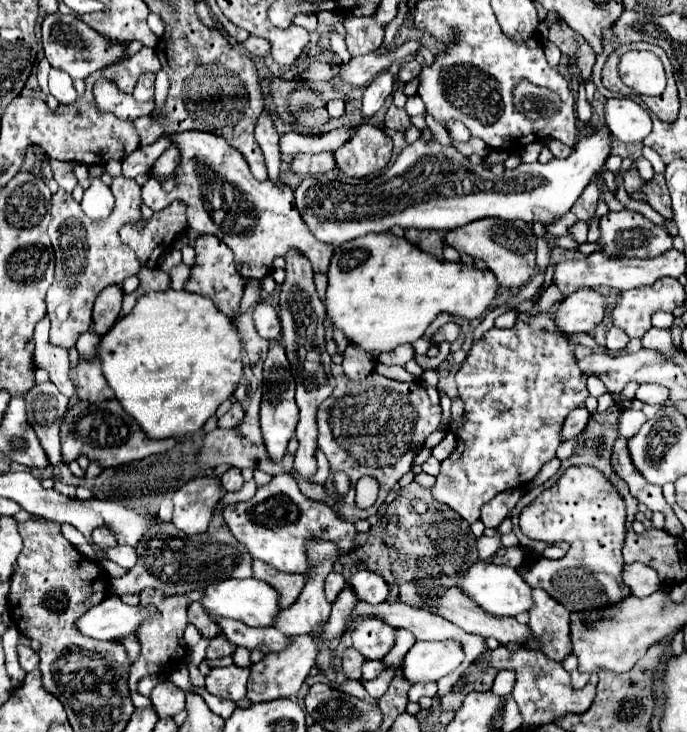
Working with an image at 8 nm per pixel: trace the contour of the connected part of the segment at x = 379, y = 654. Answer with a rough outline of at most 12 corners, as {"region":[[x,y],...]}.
{"region":[[380,618],[358,622],[352,646],[368,660],[382,660],[396,628]]}

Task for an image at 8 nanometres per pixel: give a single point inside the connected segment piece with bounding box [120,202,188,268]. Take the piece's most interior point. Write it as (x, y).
(151, 237)

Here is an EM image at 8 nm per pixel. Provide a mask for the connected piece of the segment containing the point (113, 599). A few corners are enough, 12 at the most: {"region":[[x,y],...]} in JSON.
{"region":[[106,596],[76,628],[94,640],[136,632],[152,610]]}

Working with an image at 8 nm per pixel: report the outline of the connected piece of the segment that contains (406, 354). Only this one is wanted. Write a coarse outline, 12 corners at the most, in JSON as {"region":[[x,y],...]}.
{"region":[[408,344],[378,356],[384,364],[404,366],[412,358]]}

